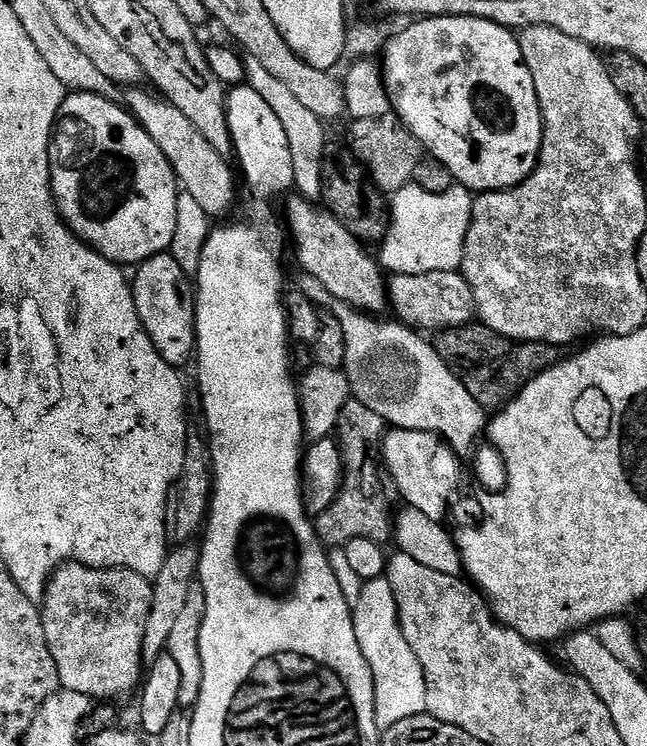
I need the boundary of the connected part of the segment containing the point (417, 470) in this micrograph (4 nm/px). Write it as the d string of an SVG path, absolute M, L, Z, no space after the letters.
M392 428L384 434L384 465L394 478L399 499L407 507L420 510L427 517L444 522L447 521L450 501L445 491L442 490L441 483L431 472L434 452L441 445L440 437L434 432Z

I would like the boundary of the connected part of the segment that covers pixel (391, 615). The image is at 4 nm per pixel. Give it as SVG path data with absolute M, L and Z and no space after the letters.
M387 577L365 583L351 614L354 634L358 634L358 646L362 646L362 654L374 678L376 725L387 730L398 722L406 722L406 718L425 715L428 711L426 678L414 650L410 650L410 642L406 642L400 629L400 611L394 602Z

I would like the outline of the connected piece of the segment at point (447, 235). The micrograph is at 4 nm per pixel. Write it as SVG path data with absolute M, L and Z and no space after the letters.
M407 184L390 200L390 219L378 255L381 267L391 275L455 272L464 263L464 243L472 221L474 196L467 188L454 186L442 194L430 194L416 184Z

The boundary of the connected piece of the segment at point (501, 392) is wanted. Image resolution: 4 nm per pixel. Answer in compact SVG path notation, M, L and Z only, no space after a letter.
M479 322L463 324L458 328L445 328L443 332L435 333L434 347L436 353L442 358L442 362L446 362L446 366L450 366L450 370L456 375L458 382L462 382L462 386L466 386L466 390L470 390L474 402L478 402L480 407L485 410L503 409L530 383L533 376L543 372L545 368L551 368L553 364L559 364L562 359L559 347L551 344L526 344L522 340L511 340Z

